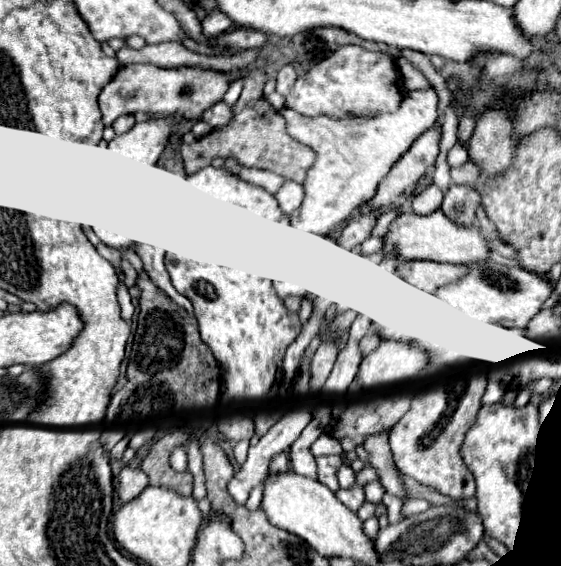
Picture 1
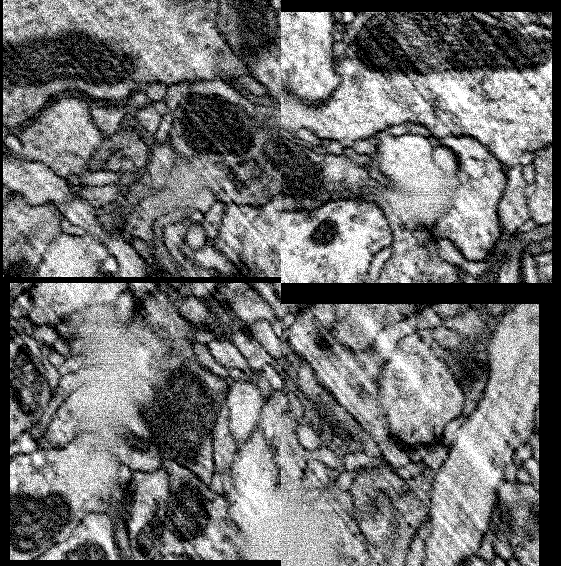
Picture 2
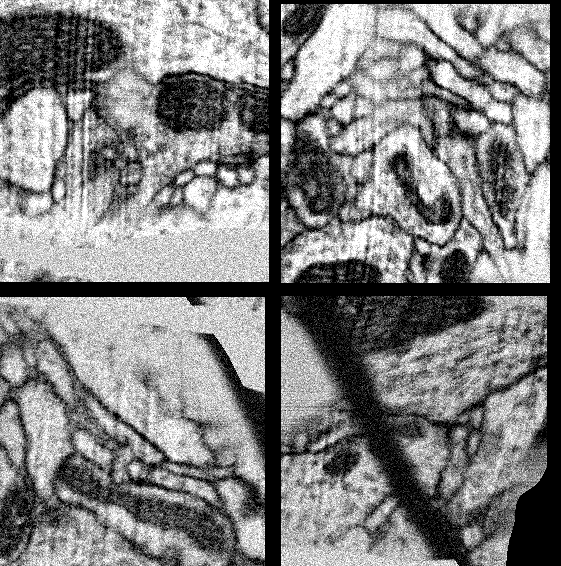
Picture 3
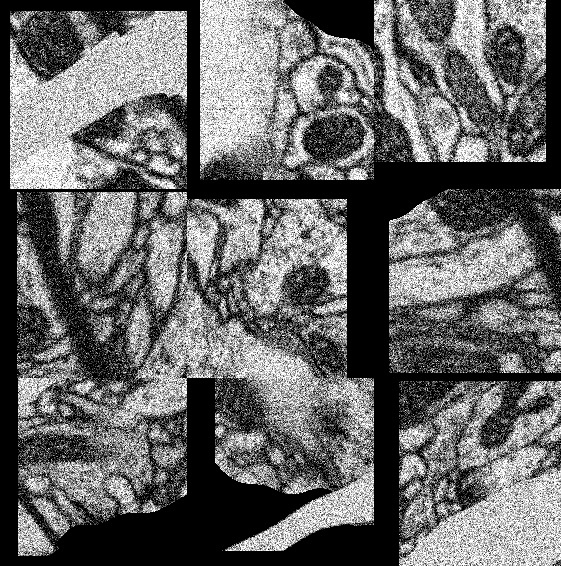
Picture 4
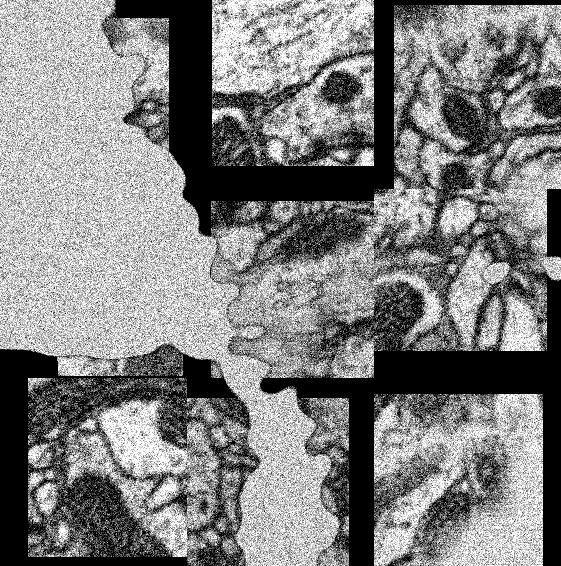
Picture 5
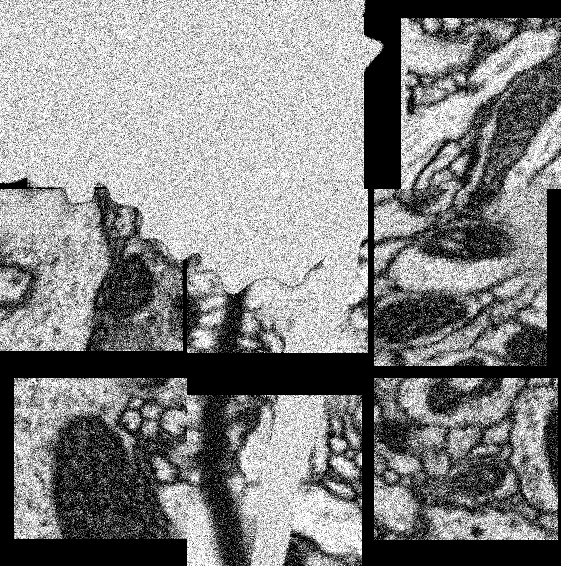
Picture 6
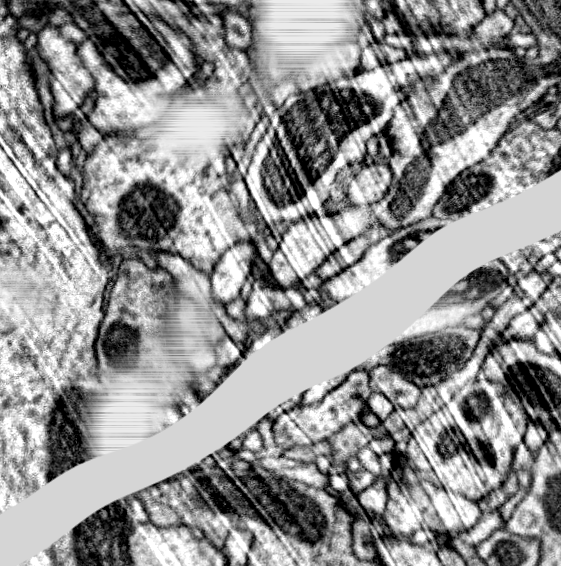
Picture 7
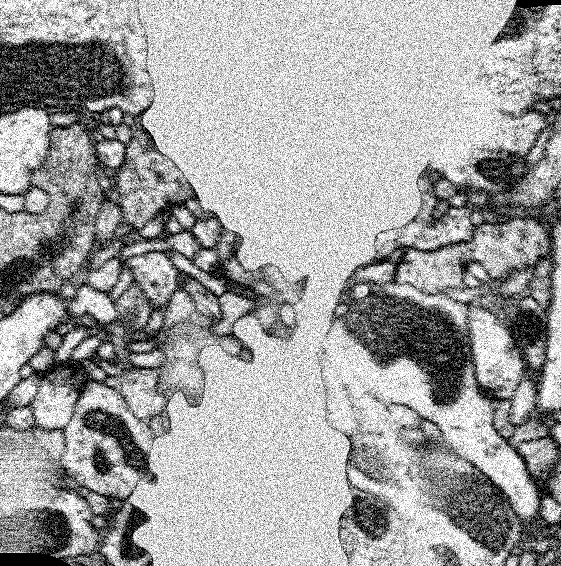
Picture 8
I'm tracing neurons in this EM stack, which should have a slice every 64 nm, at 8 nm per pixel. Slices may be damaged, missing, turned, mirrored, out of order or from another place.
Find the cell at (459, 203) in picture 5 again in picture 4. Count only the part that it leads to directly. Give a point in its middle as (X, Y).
(375, 130)

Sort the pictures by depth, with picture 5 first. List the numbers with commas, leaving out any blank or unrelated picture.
5, 7, 4, 8, 6, 3, 1, 2

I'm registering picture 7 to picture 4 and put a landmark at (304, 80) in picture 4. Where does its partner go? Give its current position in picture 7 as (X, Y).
(551, 326)

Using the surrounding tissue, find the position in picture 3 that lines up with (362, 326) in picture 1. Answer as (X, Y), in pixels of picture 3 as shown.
(13, 398)

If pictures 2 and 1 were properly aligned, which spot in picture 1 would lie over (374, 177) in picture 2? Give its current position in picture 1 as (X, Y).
(141, 257)

